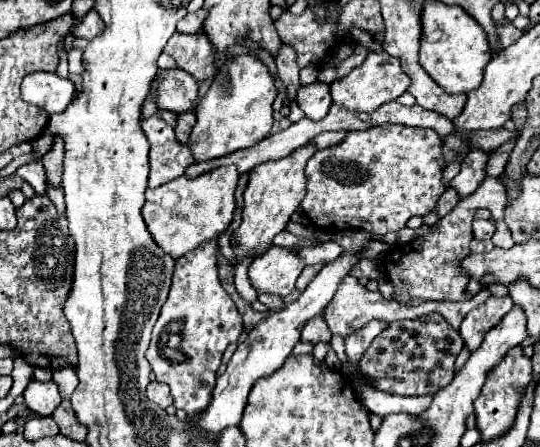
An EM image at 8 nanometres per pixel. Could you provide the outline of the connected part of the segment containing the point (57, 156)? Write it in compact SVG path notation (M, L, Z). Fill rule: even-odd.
M53 136L51 150L41 158L45 166L47 184L59 188L61 186L61 174L63 174L63 156L65 156L65 142L61 136Z

